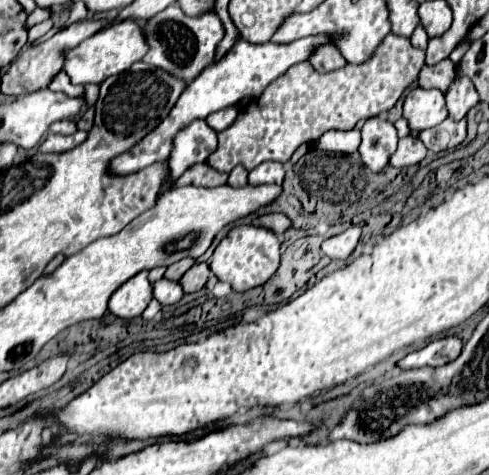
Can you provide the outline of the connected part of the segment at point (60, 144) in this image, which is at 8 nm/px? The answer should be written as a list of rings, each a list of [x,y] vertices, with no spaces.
[[[75,131],[73,135],[53,135],[49,133],[47,139],[39,145],[41,153],[61,153],[61,151],[69,151],[73,147],[77,147],[79,143],[83,143],[87,139],[85,131]]]

